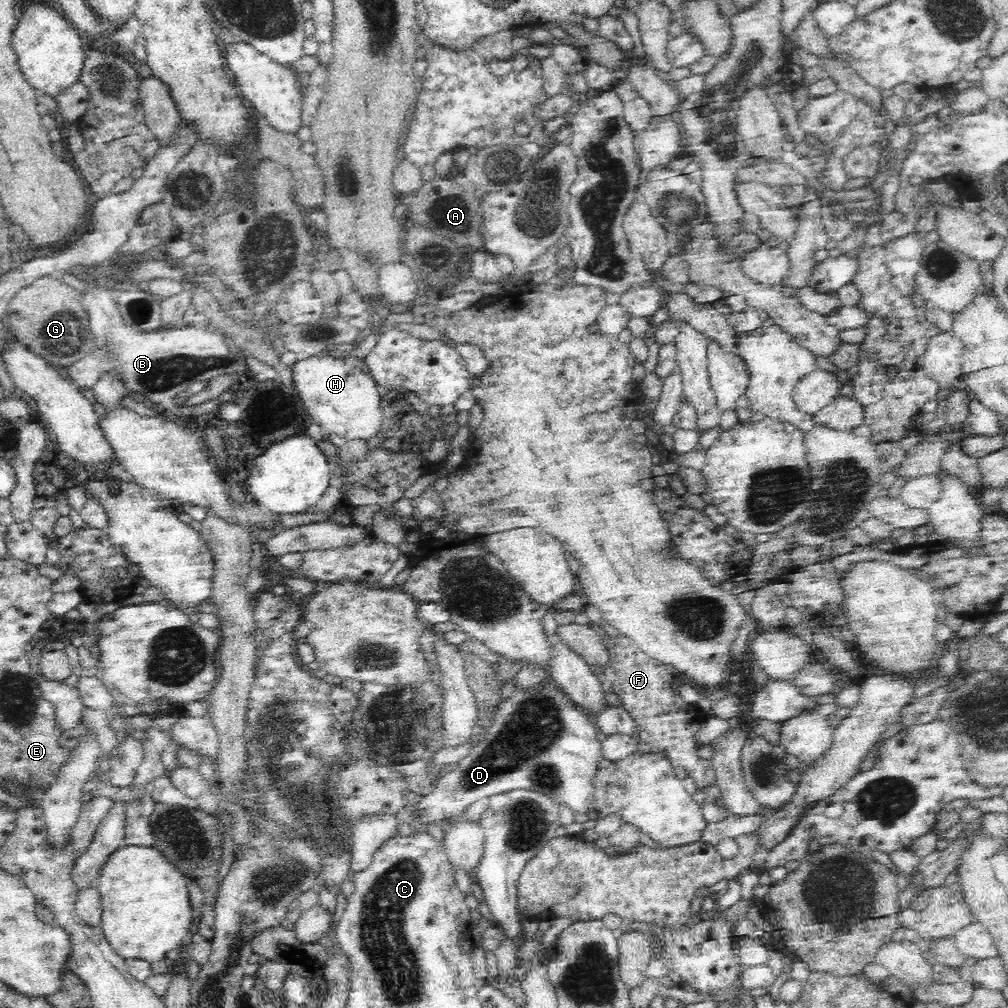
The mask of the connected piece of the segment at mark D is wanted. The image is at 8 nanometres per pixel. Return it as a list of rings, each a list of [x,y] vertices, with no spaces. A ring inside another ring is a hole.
[[[544,680],[526,688],[517,687],[499,704],[494,722],[486,731],[482,742],[471,749],[470,754],[460,760],[454,770],[446,772],[430,794],[414,804],[414,815],[418,822],[426,825],[438,824],[442,820],[463,814],[471,804],[484,796],[488,799],[518,789],[544,793],[560,806],[576,813],[584,814],[590,808],[594,792],[592,780],[602,760],[602,744],[597,739],[598,728],[593,717],[572,702],[552,680]]]

